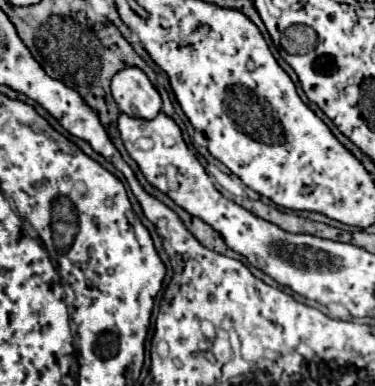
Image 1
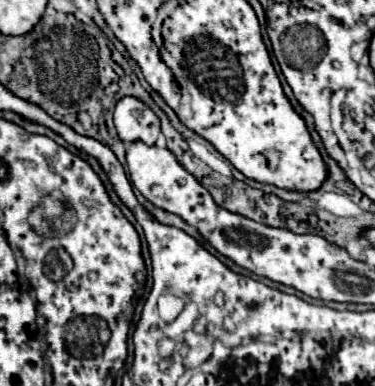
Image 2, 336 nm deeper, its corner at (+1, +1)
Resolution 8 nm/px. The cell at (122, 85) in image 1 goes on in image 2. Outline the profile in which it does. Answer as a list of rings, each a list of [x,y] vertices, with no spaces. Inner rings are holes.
[[[125,96],[115,106],[115,126],[123,142],[143,140],[145,144],[155,144],[161,126],[155,112],[135,96]]]

